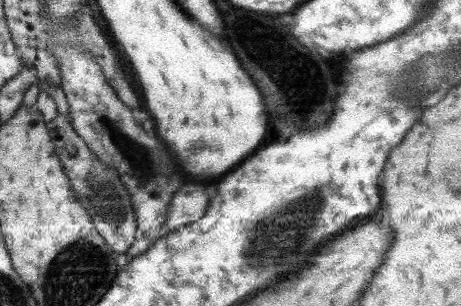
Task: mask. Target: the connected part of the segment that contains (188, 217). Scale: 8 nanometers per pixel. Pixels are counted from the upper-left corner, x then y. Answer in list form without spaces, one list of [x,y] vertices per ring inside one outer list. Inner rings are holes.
[[[185,184],[172,196],[160,234],[199,220],[205,214],[209,196],[201,184]]]

